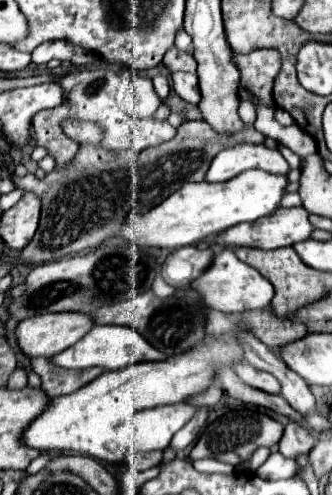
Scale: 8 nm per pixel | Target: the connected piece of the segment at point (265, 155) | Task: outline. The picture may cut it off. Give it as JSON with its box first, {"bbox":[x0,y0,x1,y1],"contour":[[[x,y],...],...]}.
{"bbox":[206,144,290,182],"contour":[[[236,144],[232,148],[226,148],[222,150],[210,164],[210,170],[206,174],[206,180],[208,182],[226,182],[234,176],[238,176],[240,172],[244,170],[250,170],[250,168],[260,168],[260,170],[266,170],[270,174],[288,174],[290,172],[290,166],[288,162],[284,160],[284,156],[276,150],[276,148],[266,148],[264,144]]]}

